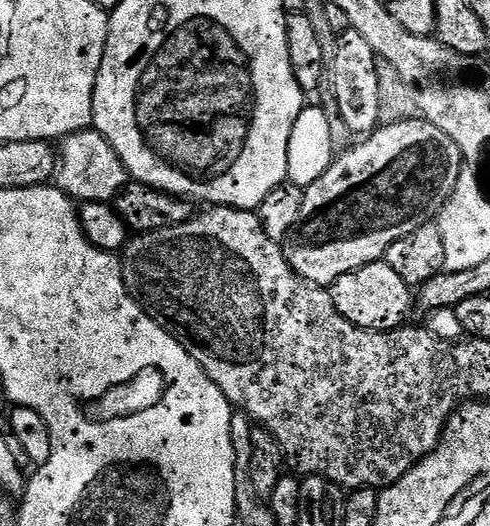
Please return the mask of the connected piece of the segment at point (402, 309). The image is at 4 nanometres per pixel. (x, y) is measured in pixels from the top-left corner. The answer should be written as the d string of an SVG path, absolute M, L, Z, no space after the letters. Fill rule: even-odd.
M386 260L374 261L357 271L349 271L349 275L341 275L341 279L334 281L329 288L337 311L341 311L341 315L358 329L387 333L400 328L406 322L403 320L411 305L413 309L412 286L407 285L405 279L401 279L401 275L387 265Z

